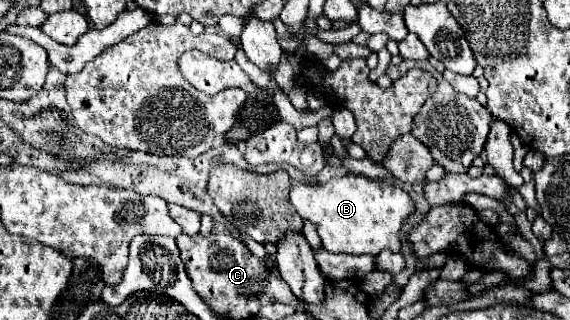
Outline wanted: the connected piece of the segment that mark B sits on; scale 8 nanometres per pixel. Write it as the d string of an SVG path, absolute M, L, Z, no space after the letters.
M344 175L330 179L322 185L292 183L290 203L310 221L328 253L350 253L350 255L378 255L382 249L400 251L398 231L402 221L414 211L414 203L400 187L378 183L362 175Z

